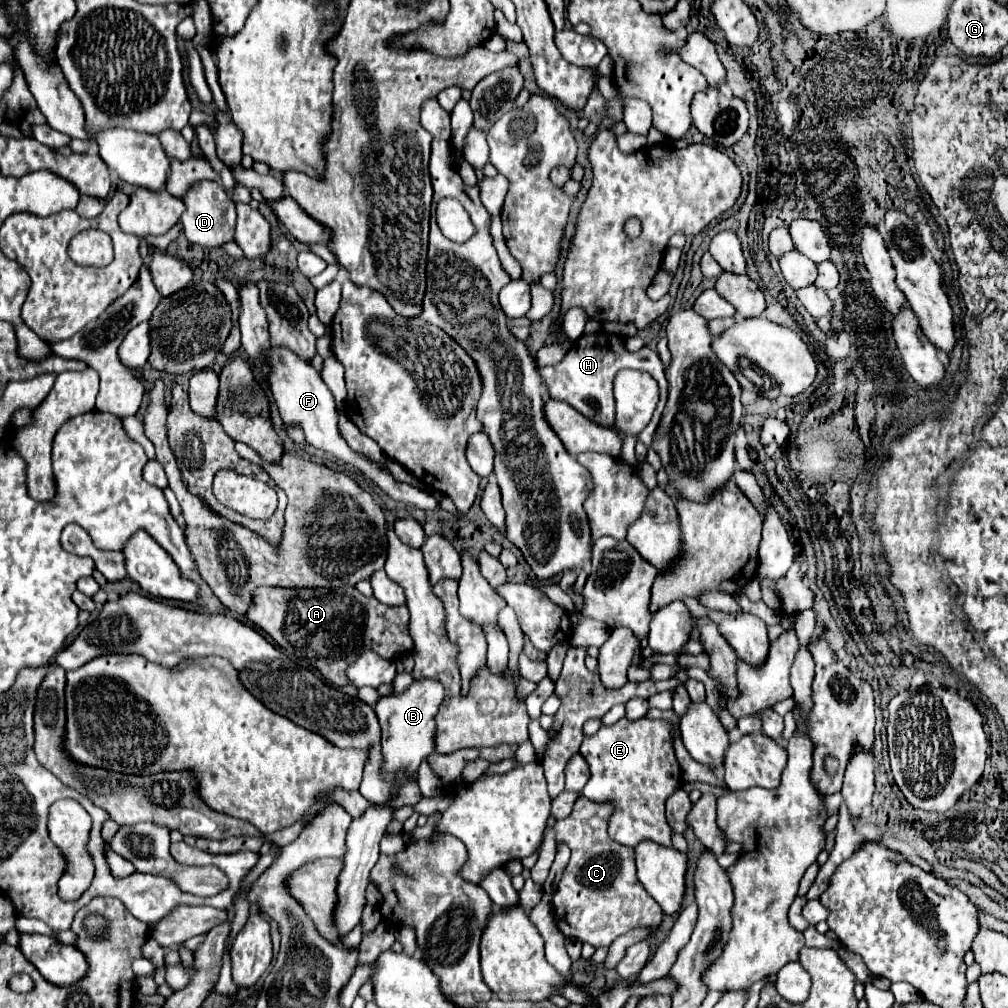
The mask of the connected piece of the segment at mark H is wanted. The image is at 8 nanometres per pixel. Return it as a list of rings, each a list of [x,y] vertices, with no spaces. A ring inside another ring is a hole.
[[[614,333],[582,335],[578,341],[572,343],[572,347],[568,349],[566,357],[560,363],[550,365],[550,367],[542,367],[540,375],[542,375],[544,385],[550,391],[552,399],[558,399],[558,401],[564,401],[564,403],[572,405],[584,417],[588,417],[590,421],[594,421],[594,423],[598,423],[602,427],[616,429],[614,427],[614,423],[616,423],[616,403],[614,403],[614,395],[612,395],[612,379],[616,377],[616,373],[620,369],[626,369],[626,367],[650,373],[656,379],[658,389],[660,389],[660,403],[658,403],[658,407],[654,411],[654,417],[648,423],[648,427],[638,433],[638,441],[646,443],[648,448],[645,462],[652,465],[656,471],[659,471],[662,468],[662,464],[660,459],[658,459],[658,455],[652,451],[651,445],[654,431],[656,431],[656,427],[660,423],[662,409],[666,405],[668,383],[666,383],[666,377],[664,377],[664,365],[660,363],[658,355],[652,349],[640,349],[636,353],[630,353],[630,351],[624,349],[624,337],[622,335],[614,335]]]

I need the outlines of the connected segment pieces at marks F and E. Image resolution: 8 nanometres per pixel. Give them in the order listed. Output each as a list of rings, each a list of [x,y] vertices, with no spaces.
[[[272,347],[270,349],[270,391],[274,395],[274,401],[280,409],[280,417],[284,421],[296,421],[298,425],[302,425],[306,437],[308,437],[308,443],[316,449],[322,449],[322,451],[328,451],[332,453],[334,457],[338,457],[340,461],[344,463],[350,463],[354,465],[356,469],[360,469],[366,477],[370,477],[392,501],[398,501],[398,503],[406,503],[406,505],[414,505],[418,509],[424,509],[424,511],[430,511],[430,509],[436,509],[438,507],[438,501],[428,493],[428,491],[422,491],[422,489],[416,489],[408,483],[400,483],[396,481],[386,469],[380,469],[378,463],[374,463],[370,457],[366,457],[364,453],[358,453],[354,451],[346,439],[342,437],[340,433],[340,427],[338,427],[338,411],[336,411],[336,401],[330,393],[330,389],[326,387],[326,383],[322,381],[320,373],[308,365],[304,359],[288,353],[288,349],[276,349]]]
[[[624,717],[610,727],[600,727],[598,733],[588,735],[582,741],[580,755],[590,765],[590,779],[582,789],[582,795],[596,803],[608,803],[614,809],[608,819],[608,835],[622,845],[634,847],[642,839],[652,839],[660,845],[670,845],[672,829],[664,815],[664,803],[668,795],[672,795],[674,789],[680,785],[680,767],[674,757],[670,729],[672,727],[666,721],[650,721],[648,717],[642,717],[640,721],[630,721],[628,717]]]

